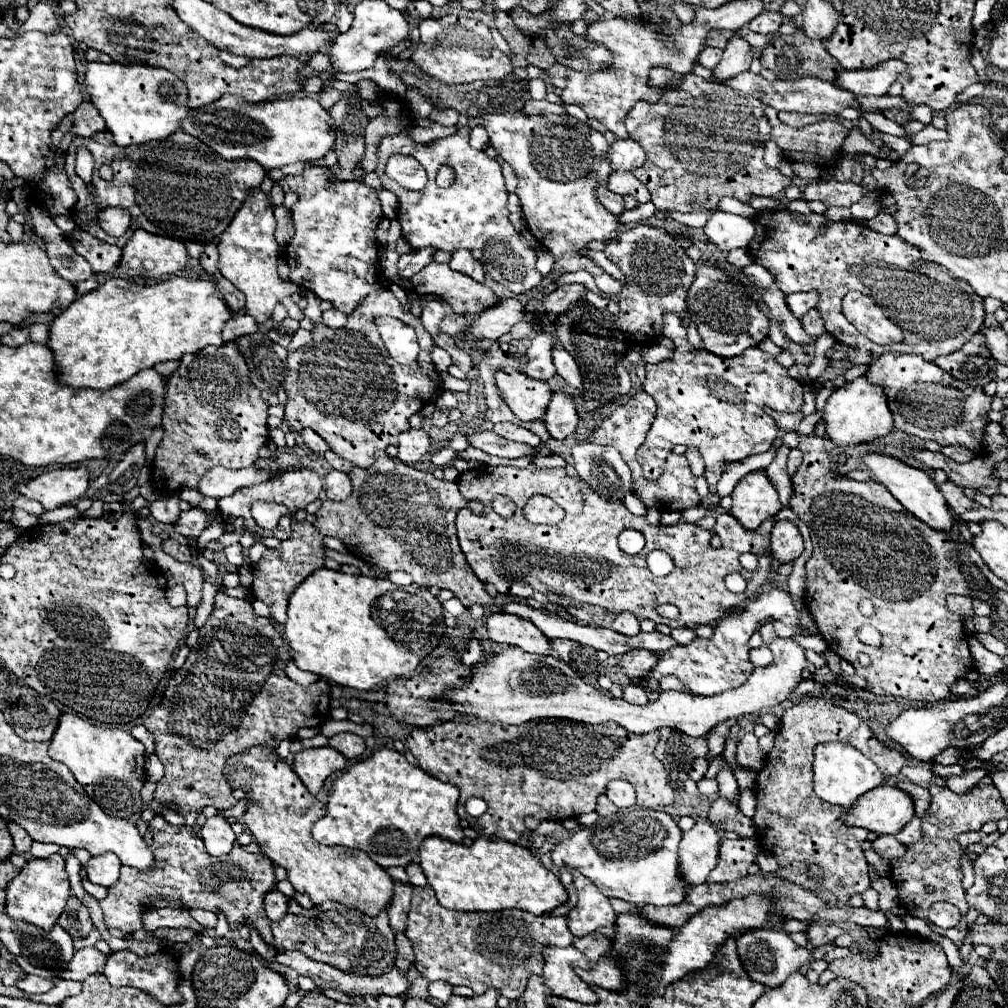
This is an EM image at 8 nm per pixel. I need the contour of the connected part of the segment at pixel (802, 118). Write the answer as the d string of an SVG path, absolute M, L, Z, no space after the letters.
M785 113L785 115L779 115L779 119L781 119L785 125L791 125L791 127L805 127L805 125L809 125L809 123L815 123L815 121L825 119L825 115L801 115L801 113Z

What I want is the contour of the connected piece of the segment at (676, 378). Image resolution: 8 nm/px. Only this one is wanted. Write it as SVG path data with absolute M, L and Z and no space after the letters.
M667 313L663 319L665 319L663 337L673 341L675 353L657 365L645 365L647 377L643 381L643 391L655 399L657 415L647 433L645 443L637 449L637 461L641 463L645 477L657 479L663 473L667 455L673 451L675 445L697 447L705 459L705 479L709 485L715 485L727 463L741 461L749 455L763 453L773 447L773 439L777 435L777 423L773 421L773 417L769 417L763 411L763 407L797 413L803 405L803 385L801 381L791 379L787 369L779 365L773 355L763 353L759 347L749 347L743 355L733 359L721 359L717 355L711 355L705 349L691 347L687 343L687 335L683 333L683 327L675 313Z

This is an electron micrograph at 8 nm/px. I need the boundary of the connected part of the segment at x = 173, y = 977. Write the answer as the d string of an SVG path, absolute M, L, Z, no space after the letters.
M161 947L155 955L147 955L147 957L139 957L131 951L115 951L109 955L109 963L105 963L103 975L113 987L123 987L123 985L137 987L167 1007L183 1003L183 997L179 993L179 985L181 985L179 959L175 951L169 947Z

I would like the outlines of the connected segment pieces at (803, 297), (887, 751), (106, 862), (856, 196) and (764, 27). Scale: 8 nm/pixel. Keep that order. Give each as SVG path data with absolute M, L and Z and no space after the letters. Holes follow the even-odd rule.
M809 291L809 293L791 293L791 295L785 295L785 303L789 307L789 311L801 319L809 309L813 309L817 305L817 293L815 291Z
M801 697L795 705L785 709L781 717L781 727L775 739L775 747L781 751L781 755L777 755L773 763L767 761L765 769L757 775L757 809L753 821L757 825L757 839L761 849L771 853L779 863L779 877L813 891L829 905L843 907L853 895L861 895L869 889L869 865L861 849L861 843L867 839L869 831L847 827L843 823L845 809L825 803L813 793L813 749L815 745L827 741L851 743L863 755L875 761L875 765L881 767L885 775L897 775L907 765L903 753L883 745L865 719L831 701L819 697ZM811 863L823 865L821 879L807 877Z
M113 853L91 857L89 863L85 865L87 879L91 883L111 887L117 881L117 877L119 877L119 867L121 867L121 863L119 863L117 855L113 855Z
M817 179L809 185L803 187L801 191L805 201L823 201L827 207L837 205L837 207L851 207L853 203L857 203L863 197L863 189L861 185L855 185L851 181L847 183L839 183L835 179Z
M763 11L763 13L759 13L747 27L749 27L751 31L755 31L755 33L769 35L769 33L775 33L775 31L779 29L781 21L783 21L783 17L781 17L779 13L767 13L767 11Z

